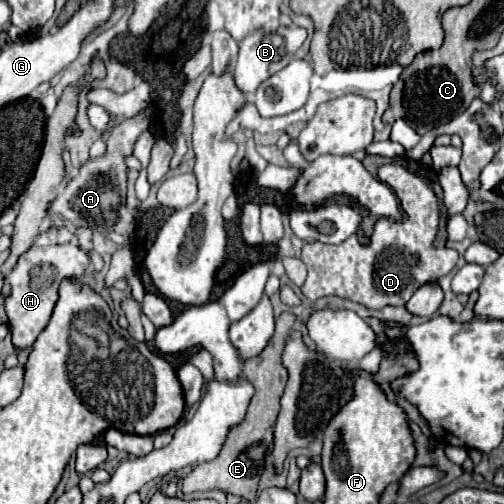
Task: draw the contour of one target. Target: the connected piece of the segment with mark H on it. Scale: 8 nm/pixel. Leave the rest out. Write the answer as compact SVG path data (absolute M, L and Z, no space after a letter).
M74 242L60 244L60 246L32 246L30 250L26 250L20 256L18 264L14 266L14 270L10 274L26 274L26 278L8 274L10 296L6 296L6 300L4 300L14 348L24 350L24 348L30 348L34 344L38 334L48 324L60 282L64 278L70 278L70 276L82 278L88 264L90 264L88 256Z

